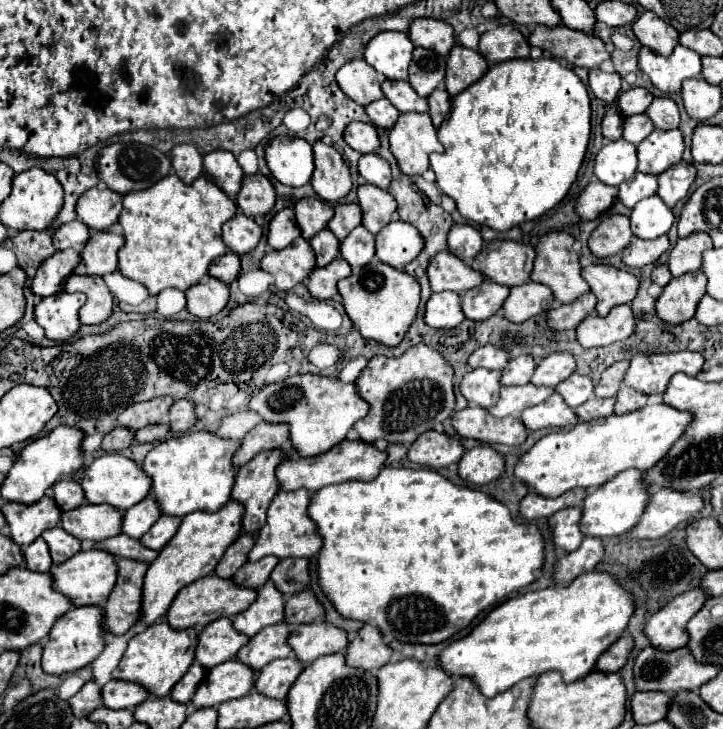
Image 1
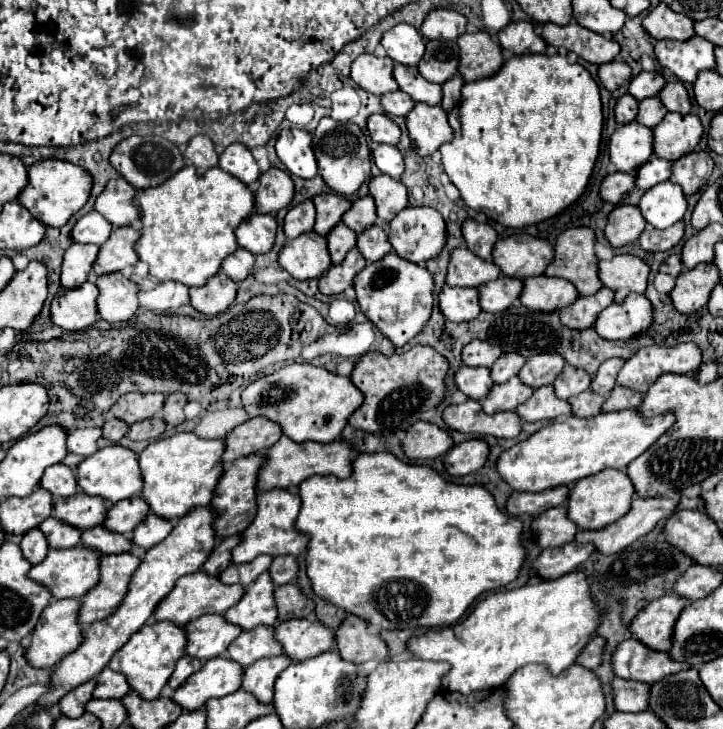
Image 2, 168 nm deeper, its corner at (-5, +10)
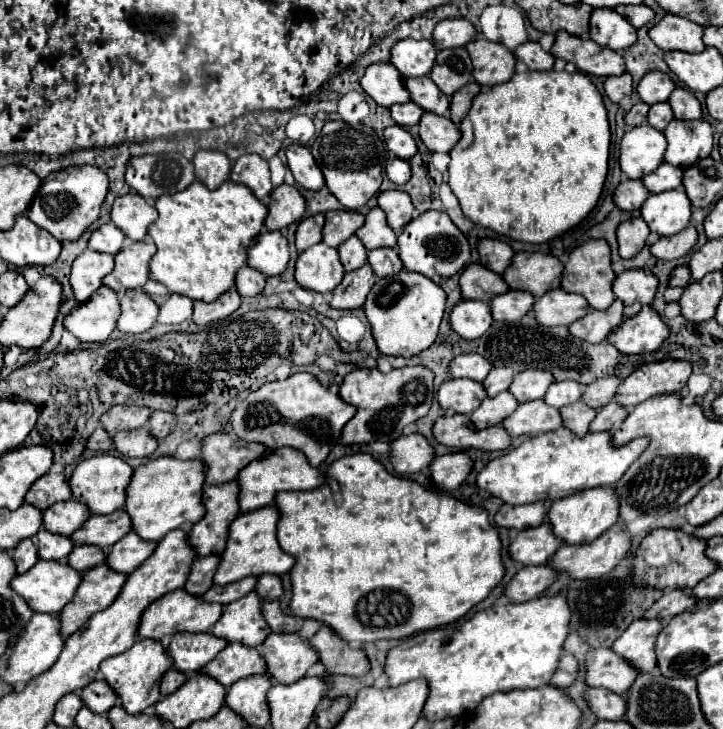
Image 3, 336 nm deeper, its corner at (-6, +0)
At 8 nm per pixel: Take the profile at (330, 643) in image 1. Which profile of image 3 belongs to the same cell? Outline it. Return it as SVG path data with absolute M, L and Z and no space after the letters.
M268 634L258 648L266 662L266 674L278 684L292 684L300 680L306 670L318 662L318 654L312 652L306 640L298 634Z

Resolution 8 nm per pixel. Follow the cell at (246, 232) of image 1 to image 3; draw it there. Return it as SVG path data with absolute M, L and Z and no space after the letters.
M262 232L248 248L248 266L266 276L278 276L288 266L288 238L282 232Z

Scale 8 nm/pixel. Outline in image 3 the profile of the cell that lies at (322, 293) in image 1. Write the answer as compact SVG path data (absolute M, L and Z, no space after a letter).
M370 264L354 270L354 272L346 272L344 280L332 292L330 306L338 308L338 310L362 308L374 282L376 282L376 274L372 272Z

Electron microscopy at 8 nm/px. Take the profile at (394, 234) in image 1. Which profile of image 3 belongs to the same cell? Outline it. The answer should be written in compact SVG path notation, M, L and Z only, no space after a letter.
M428 210L404 226L398 236L398 256L410 272L418 272L428 278L450 278L470 264L470 244L446 212Z

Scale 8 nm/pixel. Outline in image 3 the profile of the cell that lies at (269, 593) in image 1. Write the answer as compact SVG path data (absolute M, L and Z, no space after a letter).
M250 592L240 600L226 604L220 620L212 626L212 636L240 642L250 648L260 646L268 636L268 626L266 620L262 620L262 600L258 594Z

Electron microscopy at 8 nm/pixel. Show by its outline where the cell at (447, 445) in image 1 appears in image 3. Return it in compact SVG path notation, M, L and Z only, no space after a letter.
M422 434L400 436L390 444L390 448L390 462L396 474L420 472L434 460L434 448Z

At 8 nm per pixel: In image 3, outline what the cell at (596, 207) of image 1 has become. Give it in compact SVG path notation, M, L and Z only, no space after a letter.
M624 180L614 190L614 204L620 210L628 208L626 212L634 212L634 210L640 210L640 206L644 204L644 200L648 196L650 196L650 192L642 184L642 180Z

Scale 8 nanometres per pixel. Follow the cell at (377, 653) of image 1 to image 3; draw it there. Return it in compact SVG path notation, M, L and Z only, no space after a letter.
M320 626L320 630L308 640L308 644L316 650L320 662L326 666L326 674L330 676L364 676L370 672L366 654L362 650L352 650L326 626Z

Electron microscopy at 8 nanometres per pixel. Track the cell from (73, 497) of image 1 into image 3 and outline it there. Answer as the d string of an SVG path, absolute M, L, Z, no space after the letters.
M54 472L40 476L30 486L30 492L26 494L26 502L36 506L38 510L46 510L48 506L52 506L56 502L64 502L70 498L72 498L72 492L68 488L64 474L54 474Z

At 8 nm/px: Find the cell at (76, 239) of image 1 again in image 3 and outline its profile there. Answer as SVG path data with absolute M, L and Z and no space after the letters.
M112 222L102 224L98 230L92 232L88 246L96 252L106 252L106 254L118 254L124 246L124 232L120 228L116 228Z

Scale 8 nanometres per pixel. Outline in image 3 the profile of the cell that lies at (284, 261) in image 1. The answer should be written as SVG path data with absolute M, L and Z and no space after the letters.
M320 242L298 256L296 280L302 288L314 292L332 292L344 278L344 266L340 262L338 250Z

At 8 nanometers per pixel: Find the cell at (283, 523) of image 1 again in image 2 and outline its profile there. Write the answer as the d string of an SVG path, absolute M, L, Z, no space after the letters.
M273 488L267 492L259 492L257 496L257 518L251 522L251 526L243 532L243 542L233 548L233 562L243 564L251 562L259 554L269 554L269 556L281 556L281 554L291 554L299 556L305 552L305 544L309 544L309 536L301 534L295 528L295 520L301 508L301 498L295 492L289 492L285 488Z

